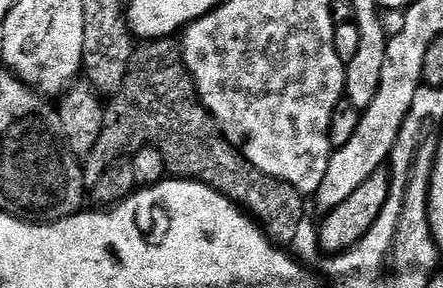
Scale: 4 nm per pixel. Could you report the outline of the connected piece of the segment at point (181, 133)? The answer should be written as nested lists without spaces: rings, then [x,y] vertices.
[[[156,38],[136,45],[133,60],[129,60],[129,72],[125,72],[125,84],[116,94],[110,95],[103,112],[103,127],[97,144],[93,144],[93,152],[82,159],[83,185],[90,188],[96,186],[105,176],[105,168],[118,158],[134,156],[141,148],[152,146],[165,156],[168,175],[176,178],[187,178],[191,182],[200,182],[225,196],[235,203],[244,214],[257,223],[260,230],[280,248],[290,247],[297,227],[305,217],[303,210],[304,195],[297,192],[288,182],[277,180],[265,172],[261,172],[253,164],[249,164],[243,155],[224,138],[219,125],[211,117],[211,113],[203,107],[195,81],[191,79],[189,68],[183,59],[183,51],[178,41],[171,38]]]

